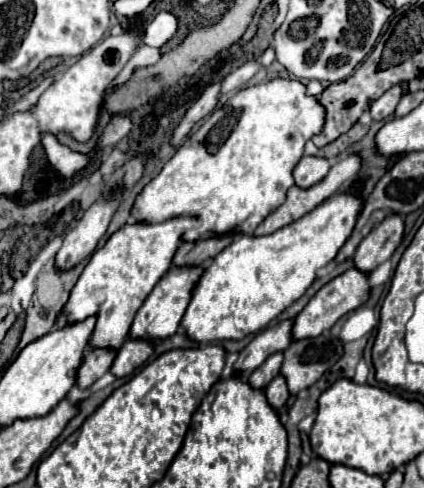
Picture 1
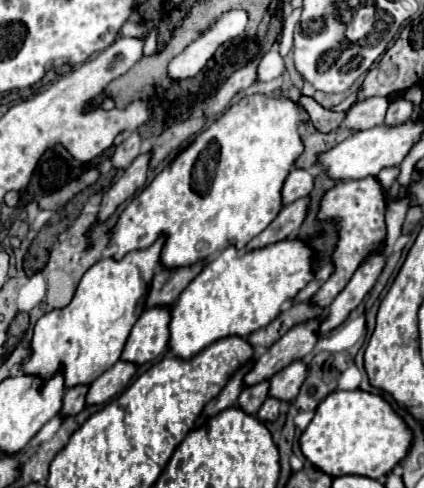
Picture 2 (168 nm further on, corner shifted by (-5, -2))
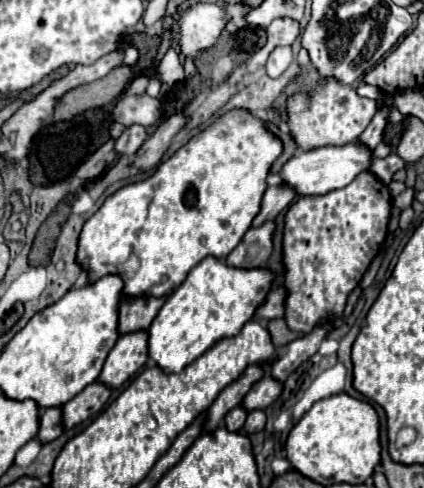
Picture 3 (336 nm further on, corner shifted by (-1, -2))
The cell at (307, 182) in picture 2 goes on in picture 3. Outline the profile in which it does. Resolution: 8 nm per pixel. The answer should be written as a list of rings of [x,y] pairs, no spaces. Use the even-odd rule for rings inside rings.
[[[284,183],[268,187],[264,193],[264,199],[262,199],[262,209],[252,225],[258,227],[264,221],[276,219],[276,215],[282,213],[294,201],[294,197],[296,197],[296,193],[292,193],[292,189],[288,189],[288,185],[284,185]]]

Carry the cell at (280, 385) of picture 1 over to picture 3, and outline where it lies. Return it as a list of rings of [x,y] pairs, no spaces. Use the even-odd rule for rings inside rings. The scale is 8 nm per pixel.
[[[256,409],[256,411],[250,411],[248,413],[248,419],[244,423],[244,431],[246,433],[254,433],[254,431],[262,431],[266,425],[266,413]]]

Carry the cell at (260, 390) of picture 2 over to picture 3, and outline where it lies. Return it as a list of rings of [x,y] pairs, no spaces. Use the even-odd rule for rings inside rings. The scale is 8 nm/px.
[[[242,405],[234,407],[234,409],[232,409],[232,411],[228,411],[228,413],[226,413],[226,417],[224,417],[226,429],[230,429],[230,431],[240,431],[240,429],[244,427],[246,417],[248,417],[248,411],[246,411]]]

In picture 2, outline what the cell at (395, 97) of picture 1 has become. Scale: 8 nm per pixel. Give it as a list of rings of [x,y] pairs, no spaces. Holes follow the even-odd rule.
[[[370,97],[364,101],[354,103],[344,117],[344,125],[348,131],[364,131],[372,129],[376,125],[384,123],[384,115],[388,109],[388,99],[386,97]]]

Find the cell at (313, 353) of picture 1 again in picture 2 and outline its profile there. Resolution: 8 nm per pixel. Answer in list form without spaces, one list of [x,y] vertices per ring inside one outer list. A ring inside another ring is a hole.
[[[294,361],[292,365],[284,367],[280,373],[276,373],[270,379],[268,395],[280,401],[292,401],[298,395],[306,373],[308,373],[308,367],[302,361]]]

